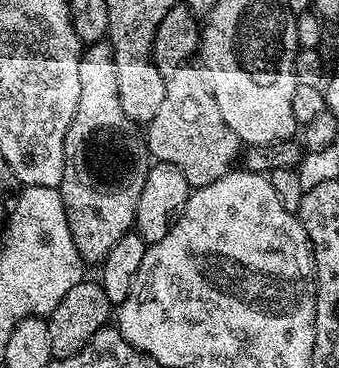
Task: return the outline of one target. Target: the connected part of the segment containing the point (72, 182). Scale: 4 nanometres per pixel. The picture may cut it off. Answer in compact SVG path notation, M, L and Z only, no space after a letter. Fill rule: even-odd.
M108 40L86 45L79 64L79 108L75 108L71 128L65 137L65 167L63 168L63 180L59 187L63 208L67 212L67 224L71 228L71 240L75 240L75 248L79 248L82 263L90 264L89 262L94 262L94 264L100 264L104 262L107 252L111 252L111 248L115 248L117 241L123 240L123 236L134 229L135 208L139 204L139 192L143 192L143 180L147 180L150 165L151 155L148 146L145 145L145 139L138 123L132 122L127 116L127 112L123 112L123 104L119 104L119 72L115 72L113 46Z

